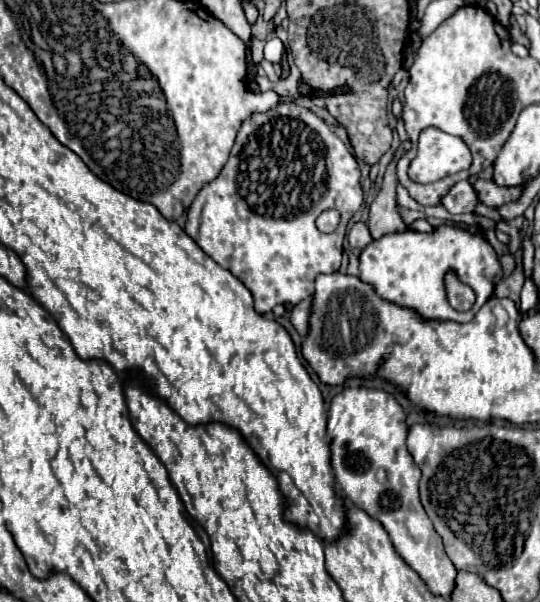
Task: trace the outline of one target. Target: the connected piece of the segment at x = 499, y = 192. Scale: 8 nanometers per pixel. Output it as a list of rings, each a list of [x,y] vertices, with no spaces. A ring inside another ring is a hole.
[[[476,180],[474,184],[476,196],[484,206],[500,208],[508,202],[514,202],[522,196],[524,186],[500,186],[494,180]]]

